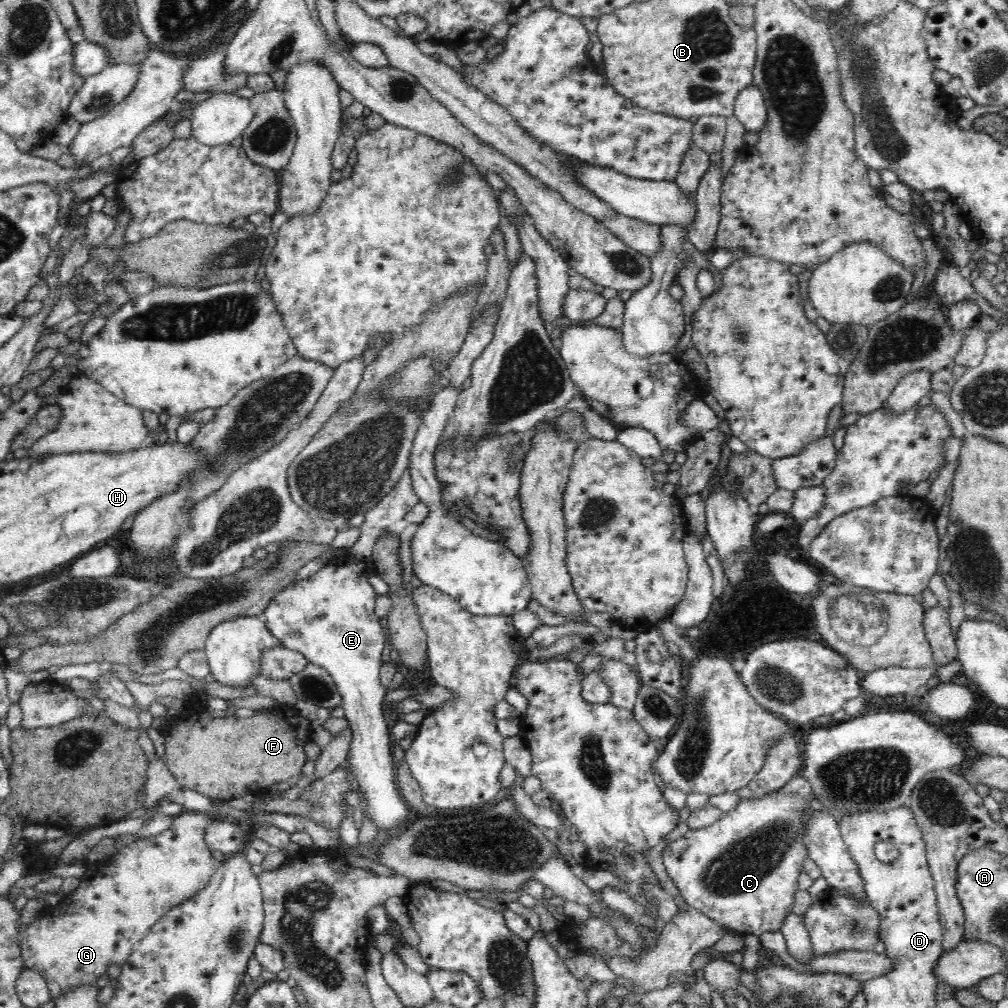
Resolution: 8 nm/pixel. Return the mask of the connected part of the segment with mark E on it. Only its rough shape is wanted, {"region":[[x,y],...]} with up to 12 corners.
{"region":[[348,554],[262,617],[324,668],[353,734],[346,764],[380,832],[411,824],[381,682],[376,567]]}

